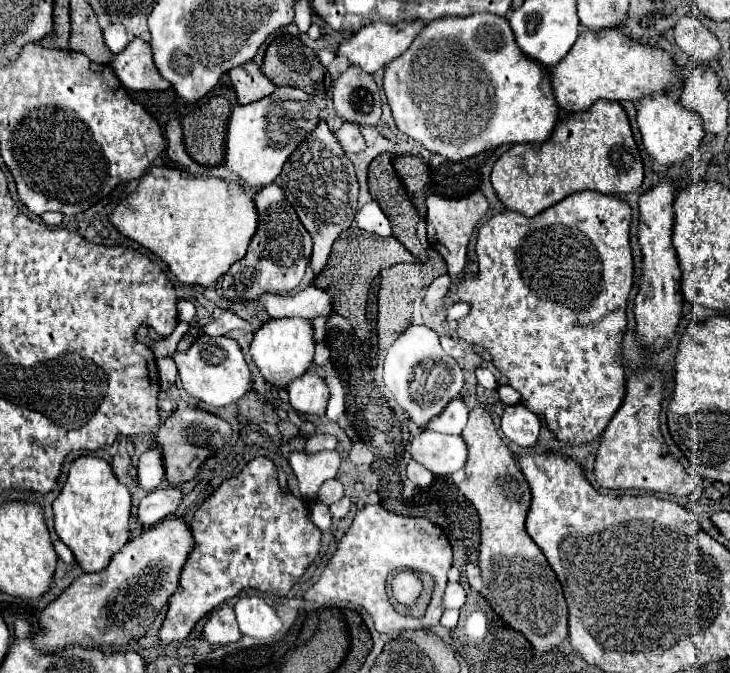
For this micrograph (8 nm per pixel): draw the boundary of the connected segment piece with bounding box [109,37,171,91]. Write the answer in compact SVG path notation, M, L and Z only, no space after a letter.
M133 39L121 53L109 63L117 79L125 89L131 91L165 91L171 85L153 69L149 43L143 39Z

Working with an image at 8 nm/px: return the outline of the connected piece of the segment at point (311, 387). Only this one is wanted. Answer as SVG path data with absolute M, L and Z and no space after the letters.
M313 371L303 373L303 377L297 377L297 381L293 381L287 387L287 393L289 393L289 403L297 413L311 415L317 419L325 417L329 391L325 381L317 373Z

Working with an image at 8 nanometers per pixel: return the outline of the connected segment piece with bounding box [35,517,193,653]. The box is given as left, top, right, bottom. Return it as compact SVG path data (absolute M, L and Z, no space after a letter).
M167 517L153 529L143 531L139 537L131 539L123 549L119 549L113 555L111 563L105 569L97 573L83 573L41 611L41 631L37 633L35 639L39 649L51 653L61 647L69 647L73 643L85 647L121 647L127 641L133 641L139 635L143 635L149 629L153 615L161 611L161 607L177 589L181 565L185 563L185 557L189 555L191 547L193 537L189 533L189 527L175 517Z

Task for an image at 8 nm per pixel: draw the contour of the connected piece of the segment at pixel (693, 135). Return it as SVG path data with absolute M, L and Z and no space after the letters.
M665 93L643 97L639 103L641 105L637 109L637 127L641 131L643 145L649 159L657 165L675 165L675 163L687 161L691 153L699 148L701 139L705 135L701 117L697 117L697 113L693 111L687 111L681 105L681 101L675 101Z

